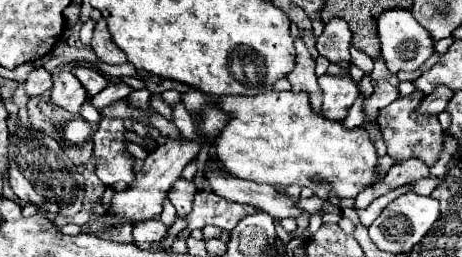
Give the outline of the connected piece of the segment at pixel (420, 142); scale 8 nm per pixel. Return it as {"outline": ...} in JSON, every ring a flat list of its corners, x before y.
{"outline":[[413,91,407,97,395,99,391,105,379,111,379,127,383,133,383,141,387,145,387,155,397,159,397,161,407,161,407,159,421,159,427,167,433,167,439,161,439,153,443,149,443,129,439,125,437,115,421,115,417,113,419,103,423,101,421,91]]}

